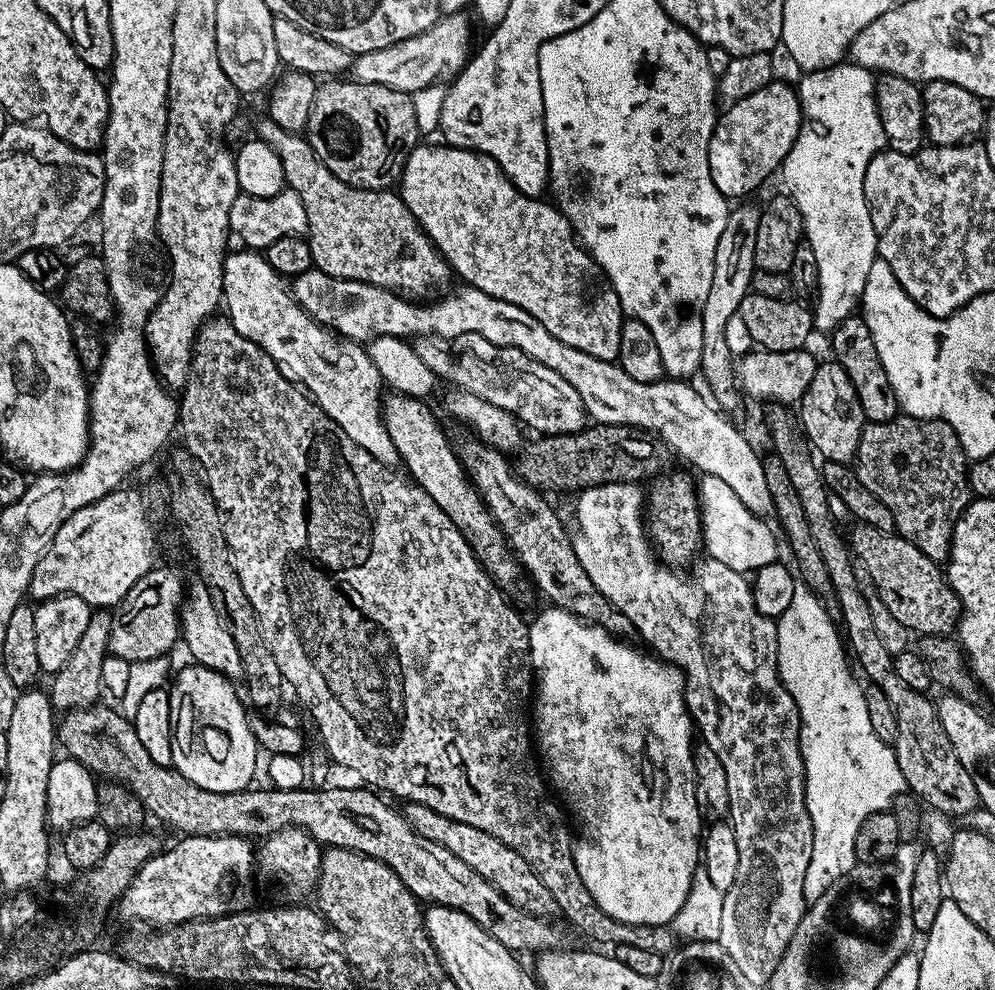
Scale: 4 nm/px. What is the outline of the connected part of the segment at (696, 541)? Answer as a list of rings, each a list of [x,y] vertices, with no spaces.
[[[665,470],[652,477],[646,488],[646,531],[659,559],[668,566],[693,563],[692,555],[702,548],[700,497],[697,485],[684,472]]]

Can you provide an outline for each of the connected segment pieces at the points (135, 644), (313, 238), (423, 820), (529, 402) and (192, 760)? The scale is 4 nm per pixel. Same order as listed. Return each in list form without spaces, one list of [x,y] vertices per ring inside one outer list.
[[[153,567],[115,605],[108,646],[111,655],[129,662],[168,656],[181,639],[180,613],[186,584],[180,581],[178,573],[160,567]]]
[[[261,118],[256,124],[255,135],[266,142],[278,154],[284,171],[284,183],[293,188],[306,206],[308,230],[306,239],[309,244],[312,263],[319,267],[332,280],[357,280],[363,284],[373,284],[387,292],[395,292],[405,298],[424,298],[427,292],[440,288],[450,277],[448,263],[444,256],[433,246],[432,240],[424,233],[422,226],[410,214],[406,202],[395,191],[355,188],[339,180],[314,154],[303,135],[287,132],[278,122]]]
[[[407,803],[404,813],[408,824],[416,833],[438,842],[440,846],[445,846],[446,850],[450,850],[452,854],[461,858],[466,866],[470,866],[472,870],[482,875],[482,878],[486,878],[504,897],[520,909],[544,919],[554,918],[560,914],[560,907],[554,901],[554,894],[542,885],[541,879],[533,872],[532,864],[526,862],[516,850],[510,849],[510,846],[506,846],[501,840],[478,827],[446,818],[445,815],[438,814],[420,803]]]
[[[467,330],[461,331],[460,335],[451,338],[439,334],[429,334],[417,339],[414,347],[418,358],[422,358],[424,365],[439,379],[441,376],[442,379],[457,384],[455,386],[457,389],[490,402],[490,406],[498,406],[502,410],[506,410],[511,416],[516,417],[525,429],[533,428],[536,434],[545,436],[569,436],[572,432],[581,432],[586,426],[584,403],[578,390],[574,390],[574,386],[570,386],[570,382],[566,382],[566,378],[562,378],[562,374],[550,370],[550,366],[542,366],[542,362],[530,358],[522,350],[503,348],[486,338],[477,336],[475,332]]]
[[[193,663],[191,667],[182,669],[177,676],[175,673],[174,679],[170,684],[170,706],[172,707],[172,719],[174,721],[172,730],[172,767],[181,772],[186,778],[190,778],[190,782],[194,782],[194,786],[202,786],[211,792],[240,792],[243,788],[247,788],[253,783],[252,775],[256,772],[256,752],[258,753],[256,739],[250,730],[245,701],[242,699],[241,693],[240,696],[236,693],[237,685],[233,681],[226,679],[221,672],[204,668],[203,665],[197,663]]]

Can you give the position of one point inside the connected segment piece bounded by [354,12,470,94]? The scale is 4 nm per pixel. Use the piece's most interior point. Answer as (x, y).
(417, 62)

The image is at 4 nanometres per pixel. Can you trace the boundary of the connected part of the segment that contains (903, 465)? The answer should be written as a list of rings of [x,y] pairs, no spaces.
[[[896,414],[893,420],[865,423],[856,451],[854,475],[890,510],[899,535],[918,546],[926,558],[944,562],[952,551],[954,526],[973,499],[968,487],[969,463],[950,425]]]

